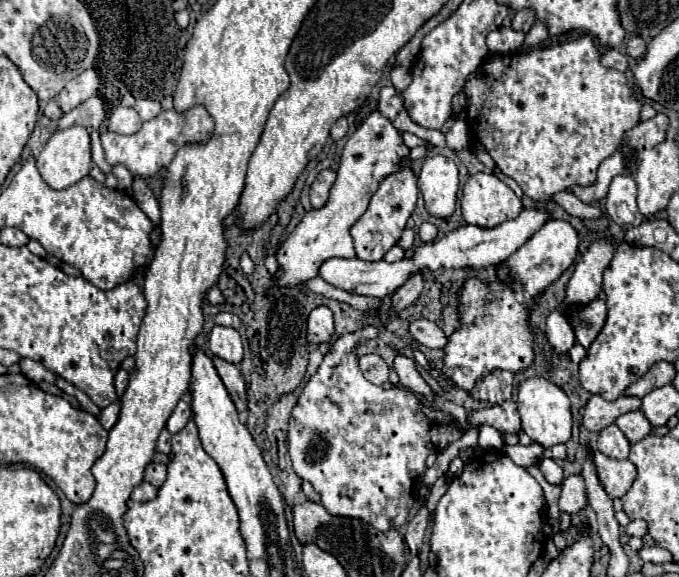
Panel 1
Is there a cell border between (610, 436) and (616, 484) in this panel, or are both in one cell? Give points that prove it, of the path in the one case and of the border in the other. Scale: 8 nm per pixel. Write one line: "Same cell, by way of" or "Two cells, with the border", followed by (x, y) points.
Two cells, with the border (595, 449), (601, 451), (603, 455), (607, 455), (607, 457), (610, 457), (611, 459), (625, 460), (628, 458)

